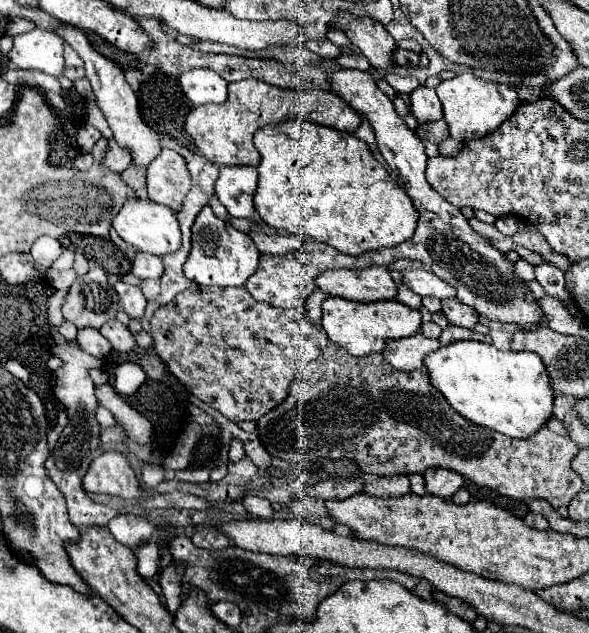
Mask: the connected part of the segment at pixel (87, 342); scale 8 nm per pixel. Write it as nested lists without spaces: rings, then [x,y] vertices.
[[[84,327],[84,329],[78,329],[78,345],[94,355],[94,357],[106,357],[110,353],[110,343],[100,335],[98,329],[90,329],[90,327]]]

